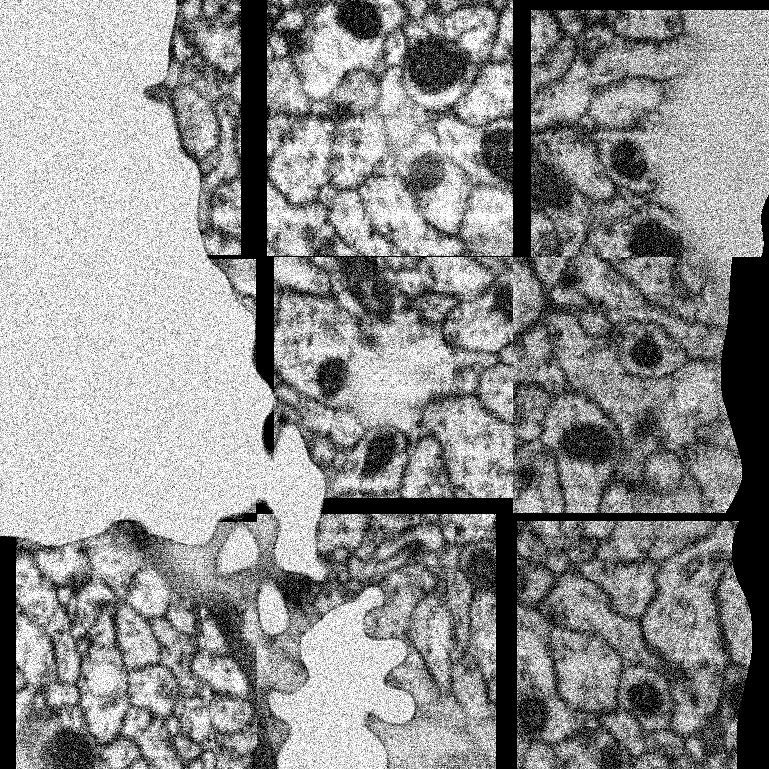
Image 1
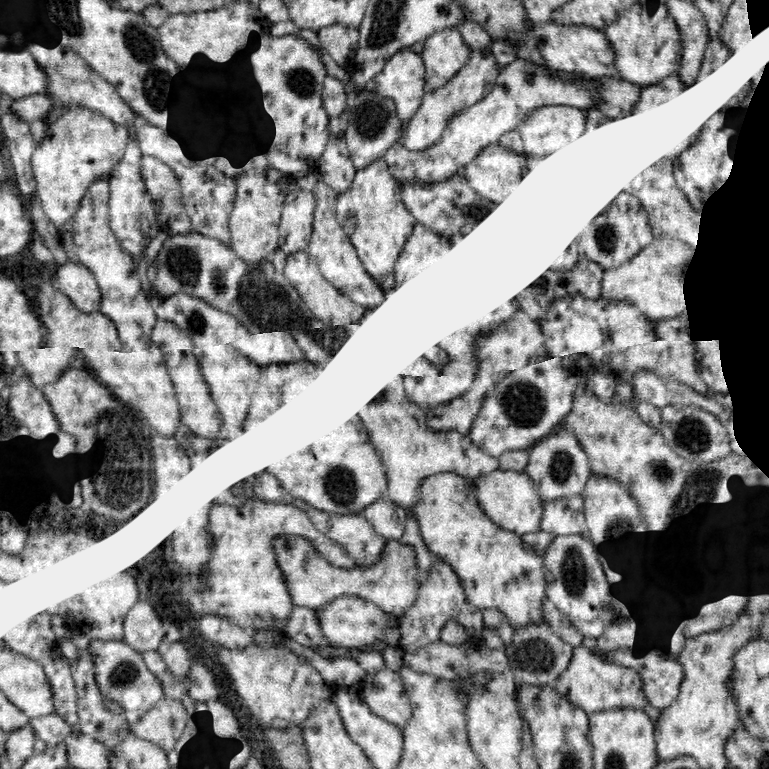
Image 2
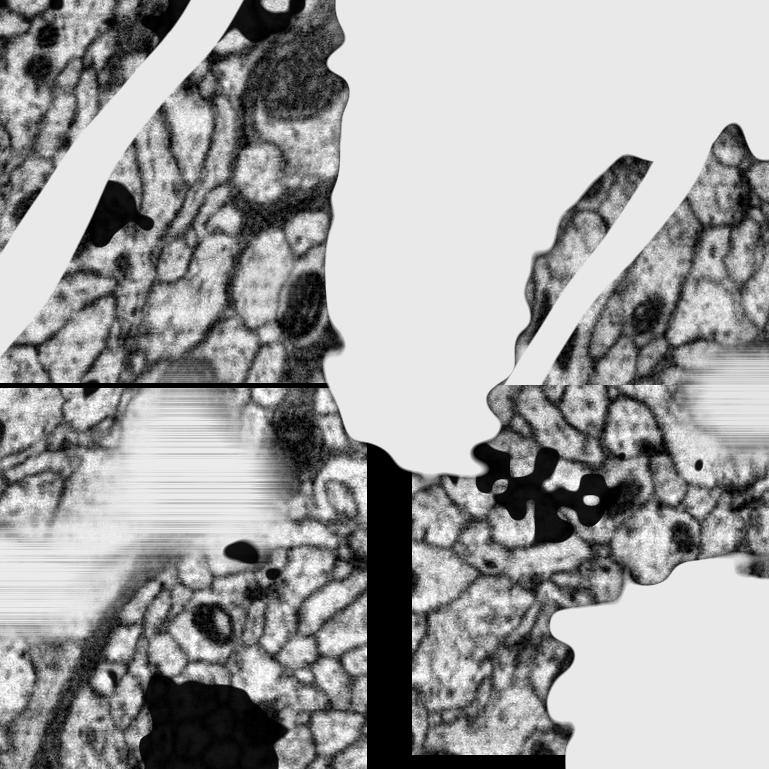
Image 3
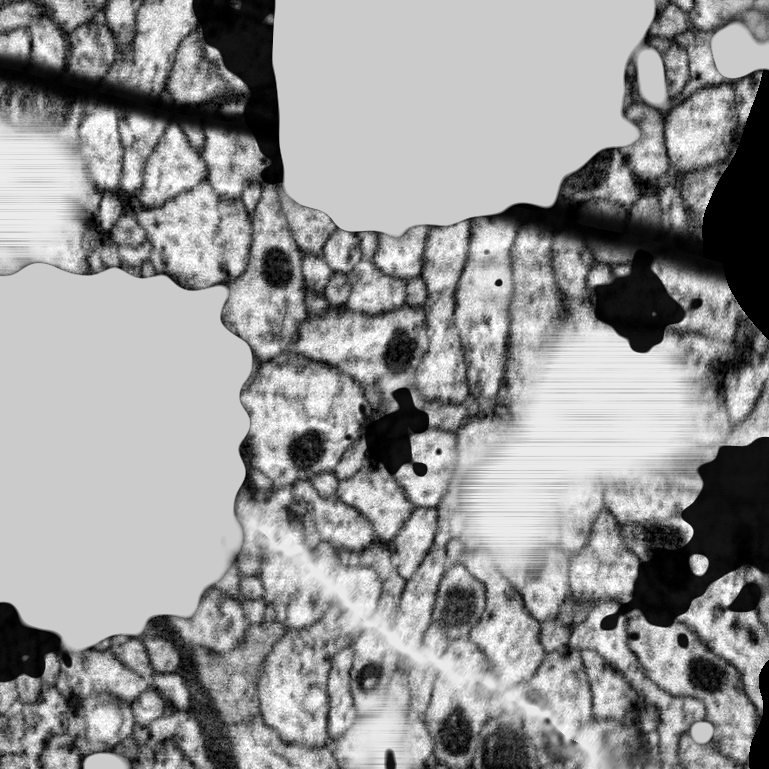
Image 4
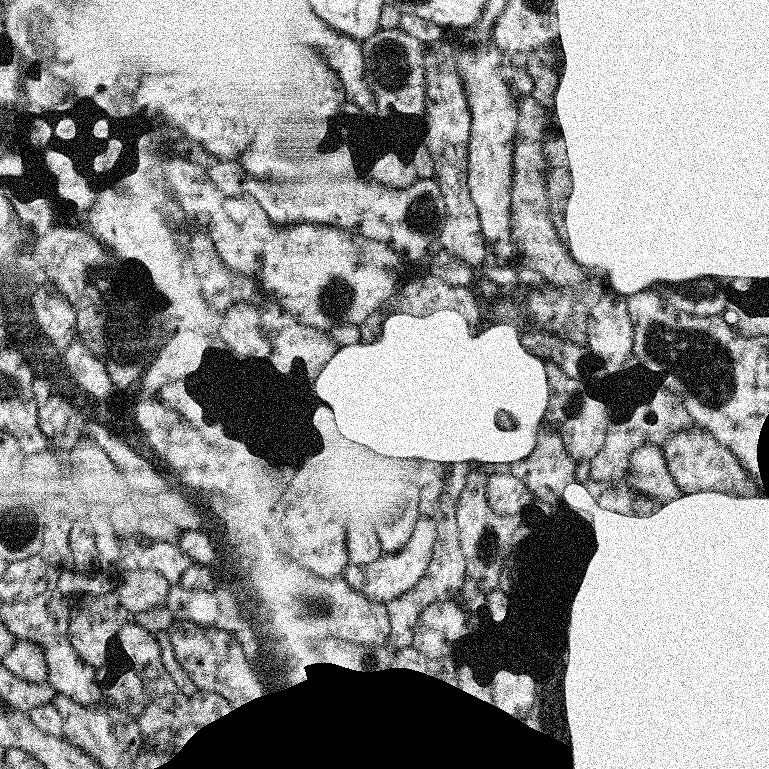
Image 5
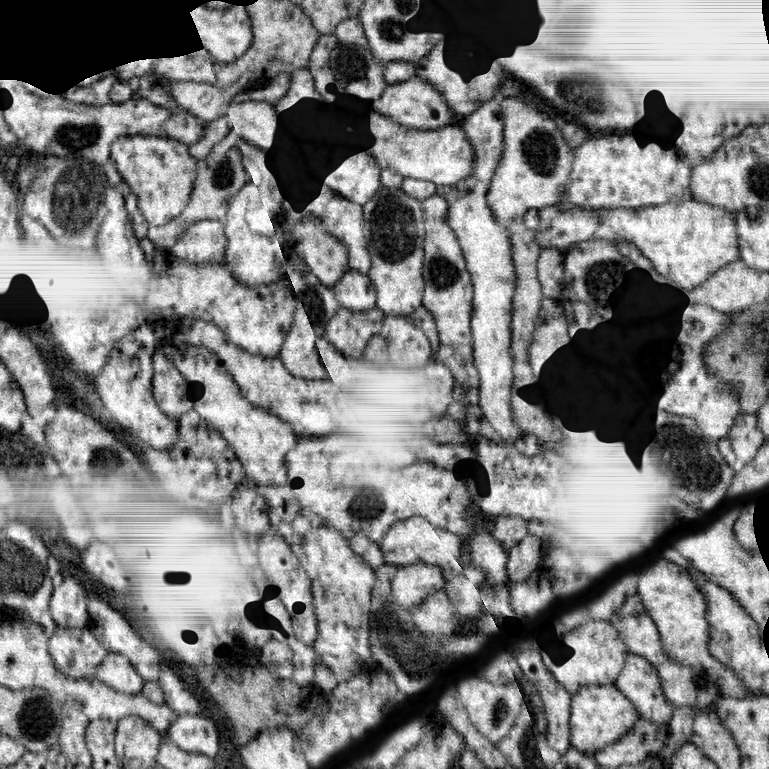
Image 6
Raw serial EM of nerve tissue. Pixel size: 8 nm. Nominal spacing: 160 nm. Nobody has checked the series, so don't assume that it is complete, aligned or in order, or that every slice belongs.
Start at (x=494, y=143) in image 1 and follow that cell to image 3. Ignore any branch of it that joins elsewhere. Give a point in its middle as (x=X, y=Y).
(x=527, y=566)

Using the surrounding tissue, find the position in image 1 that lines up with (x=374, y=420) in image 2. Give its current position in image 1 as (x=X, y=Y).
(x=365, y=313)

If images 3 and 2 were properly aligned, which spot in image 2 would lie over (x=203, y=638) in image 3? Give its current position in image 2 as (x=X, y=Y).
(x=125, y=708)

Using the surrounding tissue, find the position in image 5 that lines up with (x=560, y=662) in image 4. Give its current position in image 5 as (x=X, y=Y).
(x=608, y=490)

